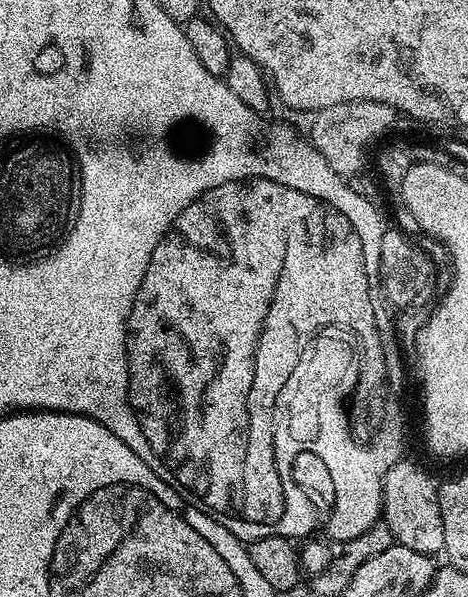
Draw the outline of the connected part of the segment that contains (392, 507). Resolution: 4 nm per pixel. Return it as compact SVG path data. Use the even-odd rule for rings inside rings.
M406 460L397 461L385 476L382 519L392 531L397 544L409 547L412 551L433 556L443 550L444 541L438 485L418 464Z

